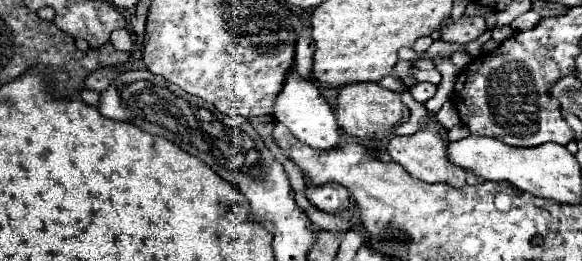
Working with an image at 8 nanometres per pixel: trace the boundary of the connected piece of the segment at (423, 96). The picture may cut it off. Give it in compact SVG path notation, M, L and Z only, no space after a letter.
M418 82L418 84L410 86L410 94L416 102L426 102L436 94L436 86L430 82Z

